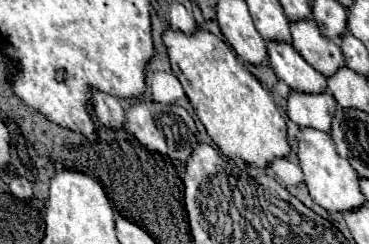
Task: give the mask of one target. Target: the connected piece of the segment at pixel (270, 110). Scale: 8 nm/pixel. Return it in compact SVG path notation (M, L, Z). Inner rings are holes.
M166 28L162 32L162 42L168 50L172 72L180 80L208 136L224 156L230 160L240 158L248 166L264 168L276 156L286 156L290 152L286 142L286 122L280 116L272 94L252 72L248 72L224 40L200 28L190 34Z

